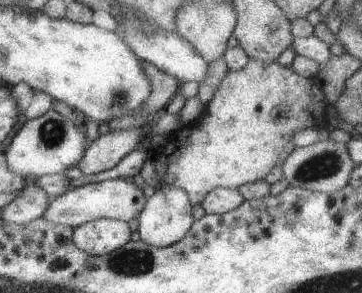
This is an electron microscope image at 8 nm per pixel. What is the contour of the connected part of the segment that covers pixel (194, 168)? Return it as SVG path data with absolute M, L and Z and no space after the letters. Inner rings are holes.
M248 59L243 68L226 72L212 99L205 104L206 110L197 123L173 131L164 146L149 150L148 154L155 164L160 180L159 185L168 184L182 188L194 205L200 203L214 188L236 189L245 183L260 181L271 172L271 168L281 166L285 157L295 148L291 142L294 132L325 124L325 105L324 94L317 78L301 77L291 71L291 67L283 67L276 61L263 63L257 59Z

